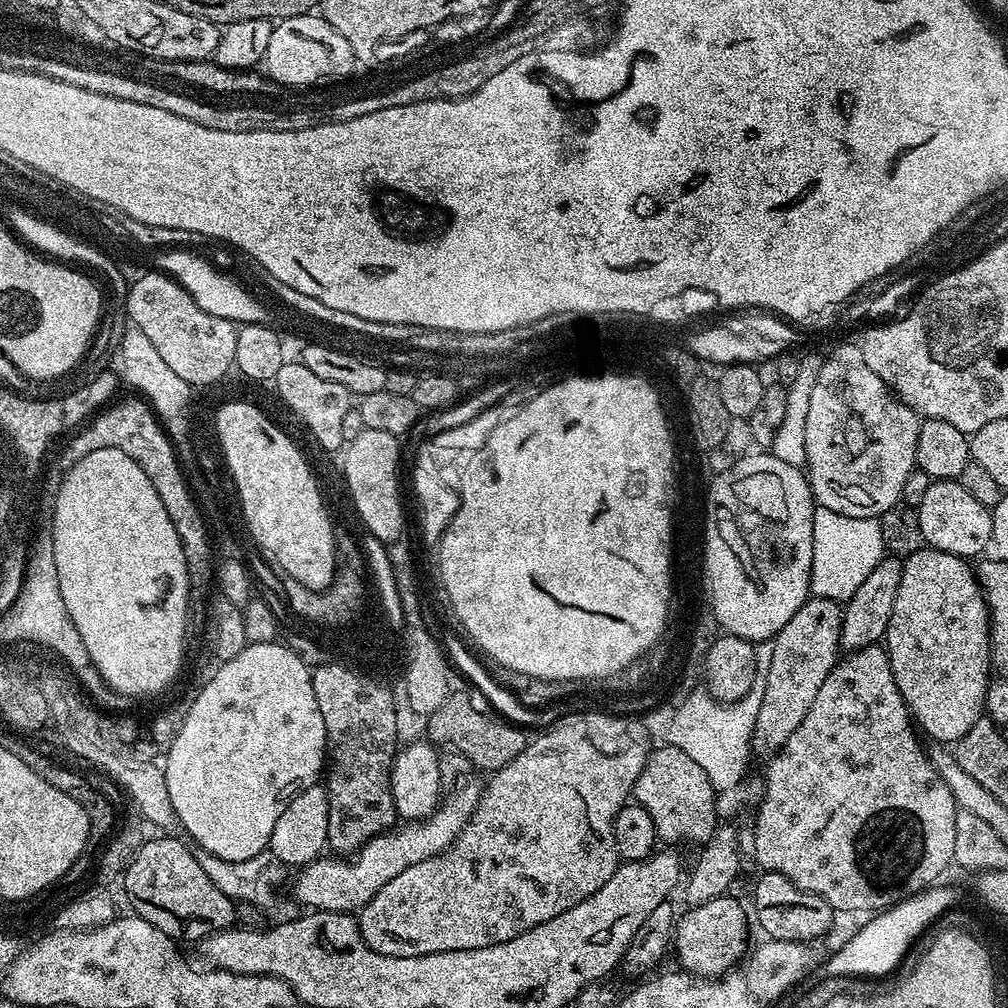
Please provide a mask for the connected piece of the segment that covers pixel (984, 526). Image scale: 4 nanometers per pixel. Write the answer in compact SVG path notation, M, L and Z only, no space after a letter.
M959 479L954 480L933 480L930 490L926 490L922 502L916 508L918 522L922 526L922 538L929 548L937 548L946 554L954 554L965 558L979 557L985 547L992 542L992 509L982 506L982 502L977 502L970 493L966 491L966 486L962 486Z

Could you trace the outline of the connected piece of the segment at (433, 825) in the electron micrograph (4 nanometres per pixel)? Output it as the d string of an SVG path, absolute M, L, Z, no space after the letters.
M466 783L455 791L449 791L436 807L436 812L425 820L404 822L381 832L379 836L369 836L368 841L347 859L313 860L311 864L299 869L295 899L301 905L309 904L307 907L317 912L355 913L368 904L370 898L374 898L374 894L378 894L378 890L390 882L390 878L398 878L406 866L426 862L426 858L434 858L438 853L446 851L468 824L469 816L474 814L481 791L479 783Z

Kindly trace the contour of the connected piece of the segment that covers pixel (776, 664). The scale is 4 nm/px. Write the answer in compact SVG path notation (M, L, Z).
M812 596L771 641L772 653L768 656L768 669L762 672L762 706L758 706L758 722L754 722L753 757L775 756L786 738L790 738L790 734L802 726L802 718L806 718L810 706L814 706L814 698L818 698L822 682L826 682L830 670L841 655L841 611L837 601Z

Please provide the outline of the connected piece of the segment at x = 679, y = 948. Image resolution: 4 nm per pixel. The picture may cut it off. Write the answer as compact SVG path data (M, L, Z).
M725 894L719 896L718 898L714 898L710 902L702 902L701 904L697 904L695 906L689 907L687 909L689 912L679 917L676 922L676 935L674 937L674 956L676 952L676 956L680 959L679 967L683 969L686 973L691 973L695 977L711 977L711 978L719 978L723 976L726 970L731 969L733 966L740 964L742 960L744 960L746 953L749 951L750 943L748 944L748 920L750 924L750 916L744 913L744 908L742 905L739 904L738 901L732 897L732 894Z

